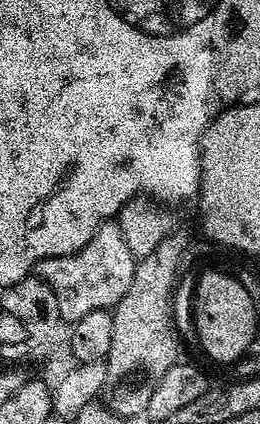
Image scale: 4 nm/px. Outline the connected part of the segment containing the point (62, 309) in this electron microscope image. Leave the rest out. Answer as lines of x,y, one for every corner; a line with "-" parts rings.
115,220
101,221
98,231
77,253
68,253
65,257
47,257
36,264
34,273
50,287
58,299
60,320
71,323
90,315
90,311
116,308
116,304
126,295
130,279
136,274
137,260
130,253

